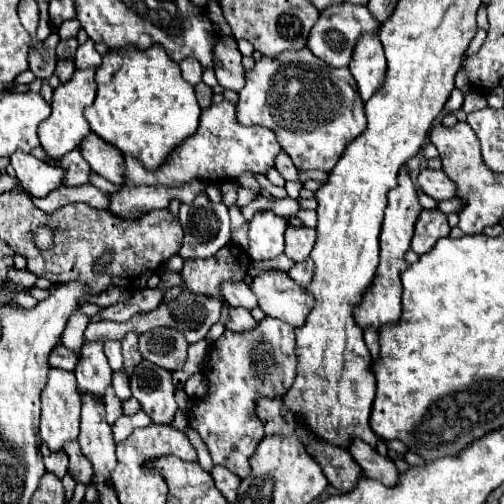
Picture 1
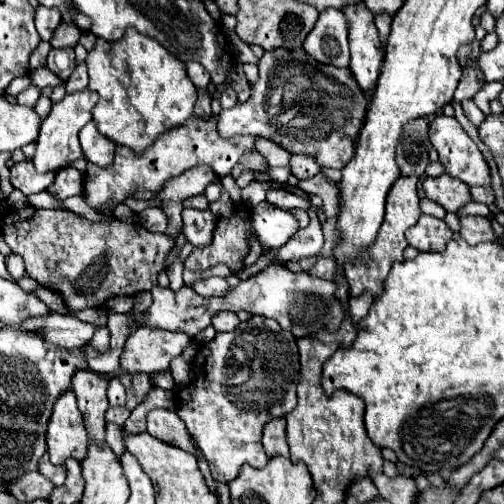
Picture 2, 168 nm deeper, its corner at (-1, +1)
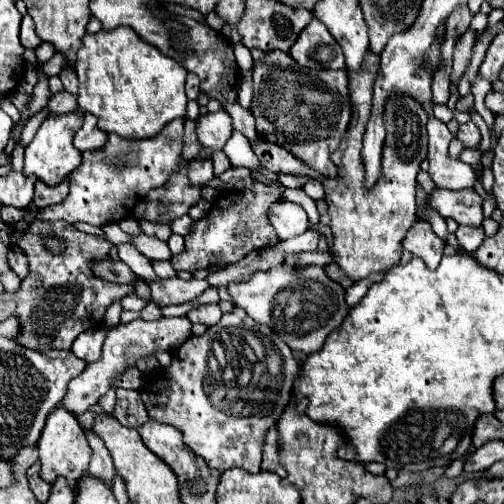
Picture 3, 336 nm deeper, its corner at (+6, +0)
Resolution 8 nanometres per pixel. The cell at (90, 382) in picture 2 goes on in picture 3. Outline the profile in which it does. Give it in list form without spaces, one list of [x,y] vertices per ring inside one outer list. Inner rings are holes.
[[[86,431],[86,437],[88,437],[88,443],[92,447],[92,461],[90,461],[90,467],[88,467],[88,475],[92,479],[98,479],[98,481],[104,481],[104,485],[112,487],[114,485],[114,475],[116,475],[116,469],[112,465],[112,457],[108,453],[108,449],[104,447],[104,441],[100,441],[100,437],[96,437],[92,431]]]

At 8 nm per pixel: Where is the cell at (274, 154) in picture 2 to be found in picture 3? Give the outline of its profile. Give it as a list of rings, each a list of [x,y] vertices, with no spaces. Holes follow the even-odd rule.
[[[230,103],[226,107],[226,111],[232,117],[234,129],[240,131],[240,133],[244,133],[250,141],[254,141],[256,139],[256,129],[254,129],[254,117],[252,117],[252,113],[248,113],[246,109],[242,109],[238,103]]]

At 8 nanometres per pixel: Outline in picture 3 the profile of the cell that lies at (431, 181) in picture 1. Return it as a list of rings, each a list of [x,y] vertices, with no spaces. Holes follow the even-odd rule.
[[[434,189],[430,193],[430,205],[444,217],[452,217],[458,225],[468,227],[482,227],[482,197],[474,189],[462,191],[448,191],[448,189]]]

